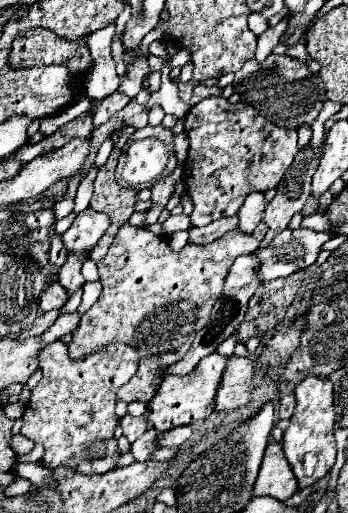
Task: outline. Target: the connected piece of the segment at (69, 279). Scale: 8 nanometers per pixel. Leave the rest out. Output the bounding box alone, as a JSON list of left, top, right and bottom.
[58,252,90,294]

